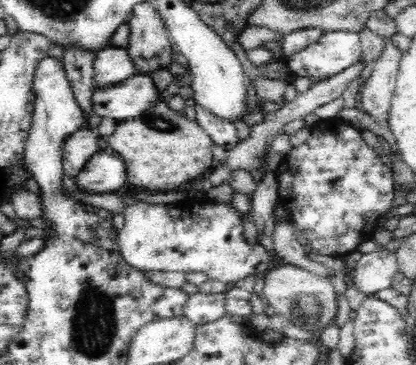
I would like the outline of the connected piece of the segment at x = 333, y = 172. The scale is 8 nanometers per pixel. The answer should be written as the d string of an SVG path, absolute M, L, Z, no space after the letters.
M332 117L332 119L320 120L310 129L312 131L310 138L299 147L293 147L290 155L286 155L283 158L282 163L276 171L280 201L284 208L288 211L290 221L296 224L294 229L298 232L298 235L304 243L309 244L309 247L313 251L321 253L322 255L329 255L334 258L344 259L348 253L356 251L356 247L358 247L359 244L368 240L373 240L373 236L379 227L380 217L392 207L392 199L394 199L394 191L396 189L396 185L394 185L393 169L390 169L388 165L384 165L384 163L382 163L382 160L376 154L376 151L374 151L372 147L369 147L369 145L365 143L364 139L362 139L361 132L358 131L358 129L355 129L355 127L352 127L349 122L344 122L338 117Z

